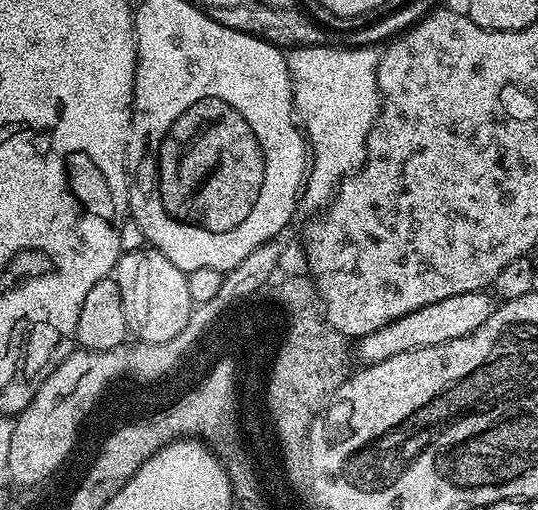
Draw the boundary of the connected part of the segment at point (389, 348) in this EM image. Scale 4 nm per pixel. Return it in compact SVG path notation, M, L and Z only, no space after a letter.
M486 291L453 294L453 298L441 298L441 302L429 302L429 306L421 306L421 310L413 310L413 314L405 314L405 318L397 318L389 322L389 326L381 326L381 330L373 330L373 334L360 336L357 340L358 359L360 356L364 365L376 364L385 362L385 358L405 354L409 350L453 342L453 338L465 338L465 334L473 334L473 330L477 330L477 326L482 326L485 318L489 318L495 311L496 301L487 295Z

